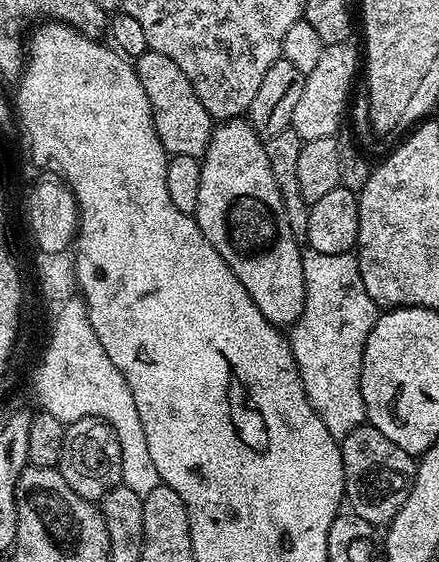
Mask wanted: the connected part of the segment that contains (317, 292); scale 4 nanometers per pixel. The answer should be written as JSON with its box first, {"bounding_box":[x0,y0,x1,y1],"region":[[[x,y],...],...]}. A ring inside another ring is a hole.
{"bounding_box":[289,249,377,440],"region":[[[308,249],[303,256],[303,275],[305,304],[298,323],[289,330],[291,351],[297,360],[309,404],[315,409],[317,416],[321,416],[325,428],[329,428],[336,440],[341,440],[346,434],[353,432],[356,426],[364,425],[367,417],[365,400],[361,396],[361,368],[365,344],[377,317],[377,307],[369,292],[365,292],[365,280],[361,280],[359,259],[354,253],[326,254]]]}

